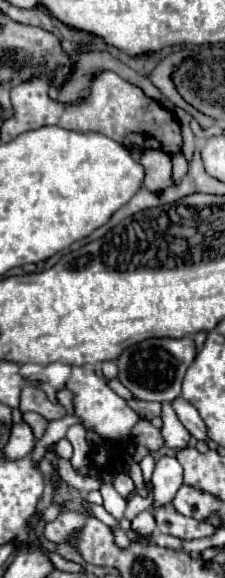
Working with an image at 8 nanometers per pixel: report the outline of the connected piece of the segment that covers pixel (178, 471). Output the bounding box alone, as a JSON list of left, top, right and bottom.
[153,457,183,505]

